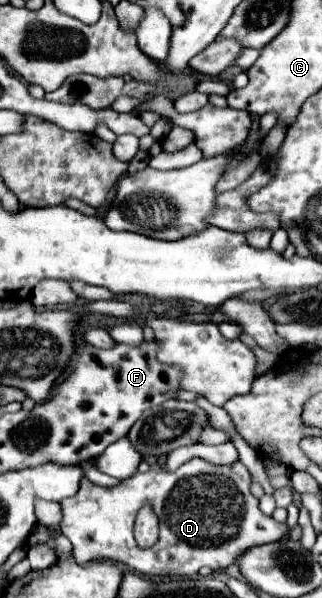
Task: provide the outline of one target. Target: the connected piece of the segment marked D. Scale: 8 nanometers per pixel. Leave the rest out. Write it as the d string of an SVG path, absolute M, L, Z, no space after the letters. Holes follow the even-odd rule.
M191 458L183 466L179 466L175 472L165 470L165 466L155 466L145 474L135 474L127 480L123 480L119 486L103 488L93 484L91 480L81 480L81 488L75 496L65 498L61 502L63 506L63 520L59 524L61 532L71 540L73 544L73 558L77 564L85 564L89 560L113 560L123 562L129 566L129 570L141 574L149 580L175 580L181 576L195 576L203 566L209 566L211 570L223 570L231 566L237 556L251 546L277 542L289 534L287 524L275 522L271 516L265 516L259 510L257 498L249 492L251 486L251 474L241 464L241 460L233 462L231 466L225 466L223 472L215 472L215 466L205 462L203 458ZM151 504L153 512L159 518L159 542L151 548L139 548L133 538L133 520L141 506Z

